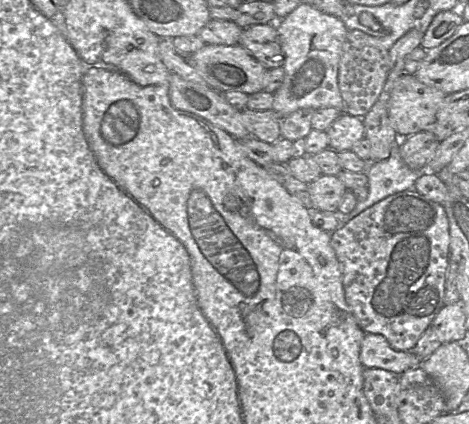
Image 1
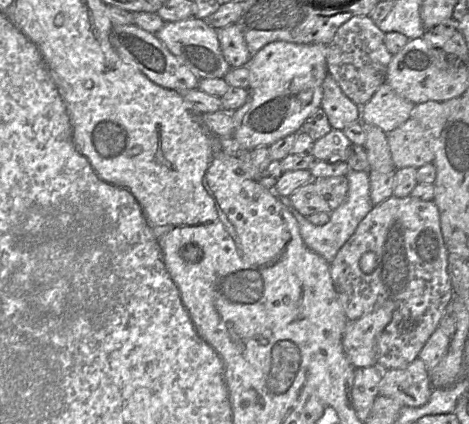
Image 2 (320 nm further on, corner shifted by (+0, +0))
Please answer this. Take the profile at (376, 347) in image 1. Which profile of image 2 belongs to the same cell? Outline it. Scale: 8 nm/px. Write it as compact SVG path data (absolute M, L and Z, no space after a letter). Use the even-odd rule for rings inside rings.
M385 301L372 312L348 321L342 337L345 355L355 368L378 366L376 342L389 324L395 310L393 301Z

